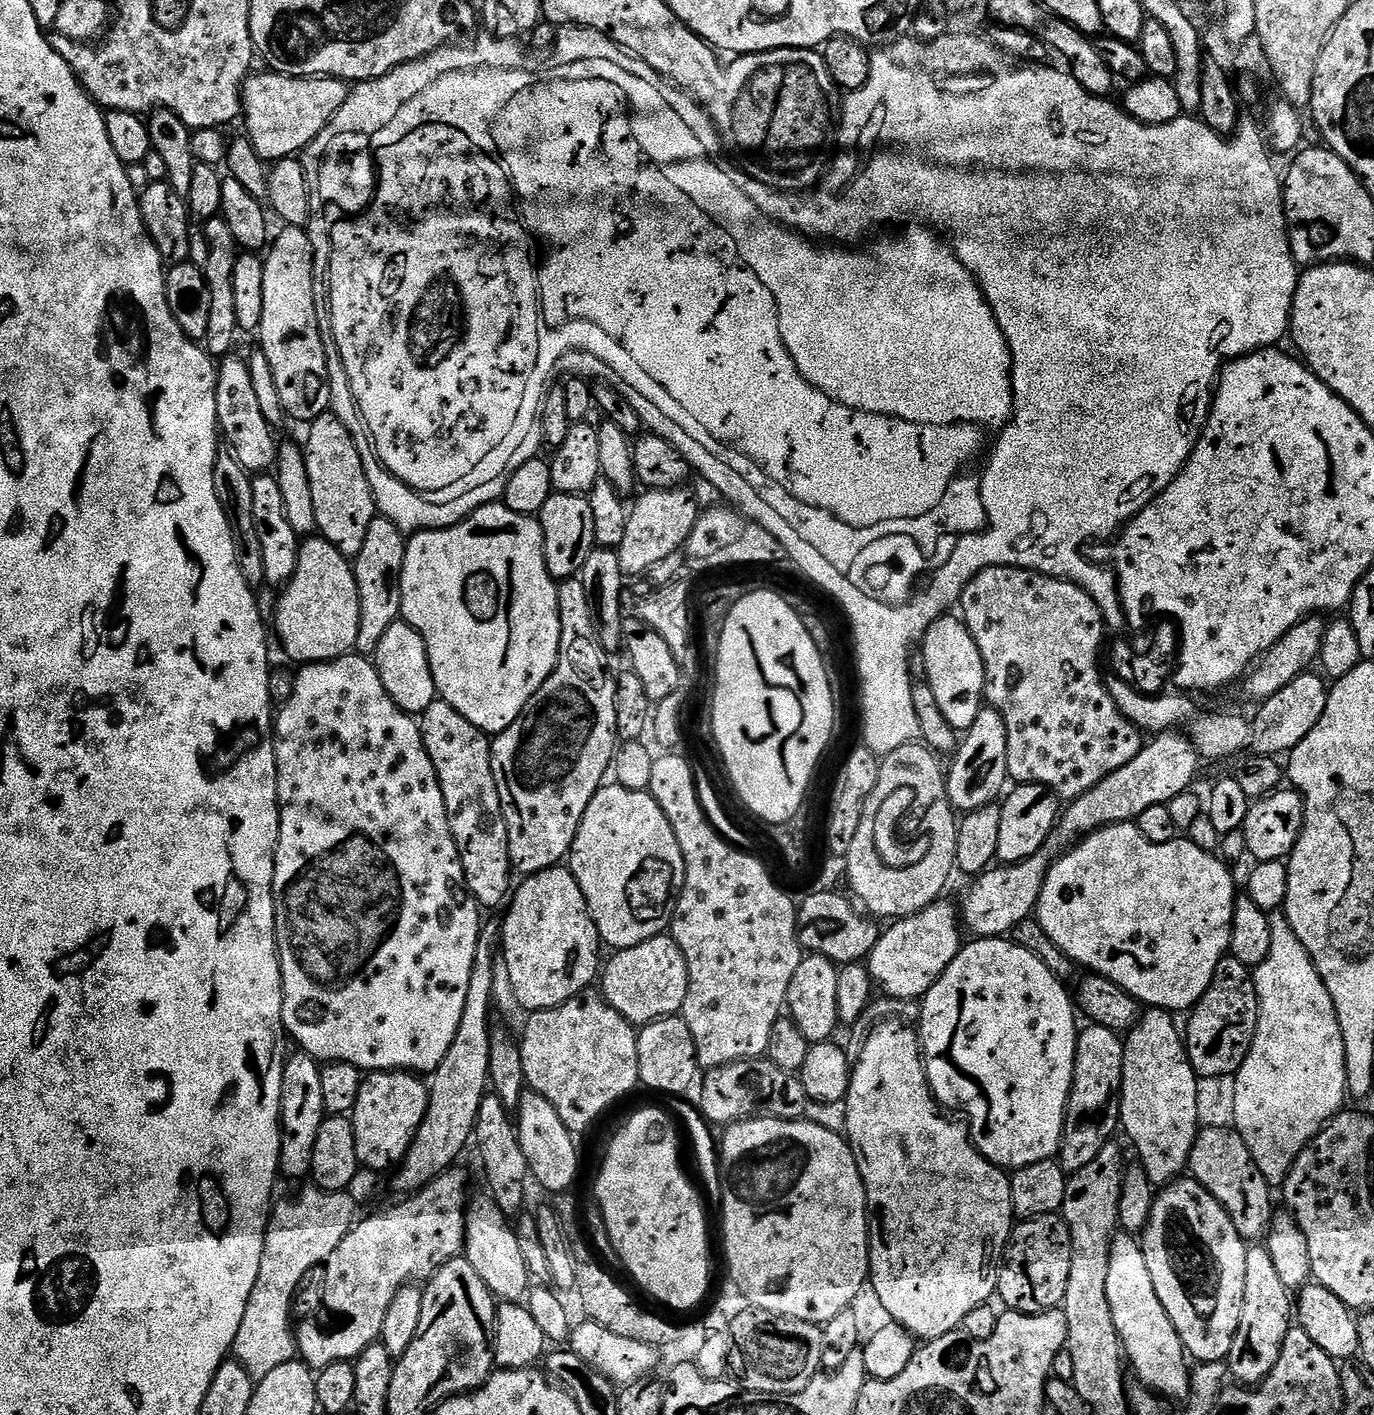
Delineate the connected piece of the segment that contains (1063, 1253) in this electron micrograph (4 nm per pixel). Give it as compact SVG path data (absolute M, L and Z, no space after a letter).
M1053 1214L1033 1220L1020 1220L1012 1229L1012 1237L1008 1240L1008 1247L1005 1248L1000 1262L1000 1277L996 1283L998 1300L1004 1303L1005 1309L1013 1312L1050 1312L1059 1309L1064 1302L1066 1282L1070 1282L1071 1257L1070 1230L1063 1215Z

